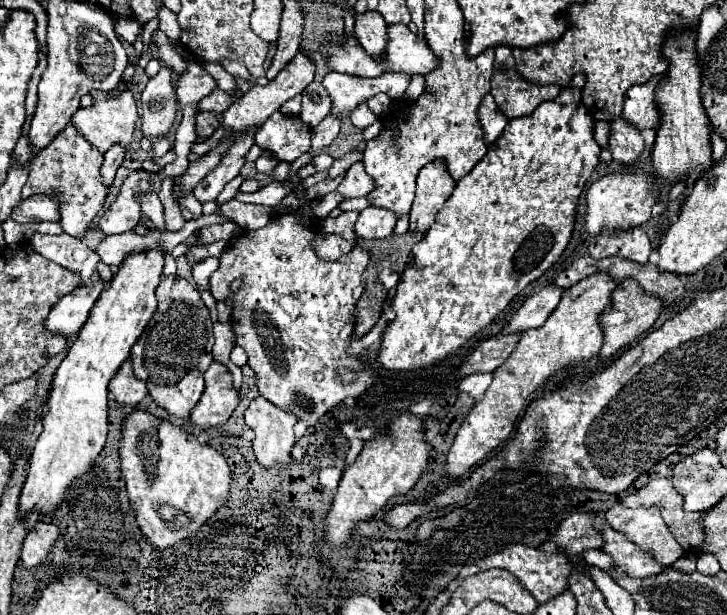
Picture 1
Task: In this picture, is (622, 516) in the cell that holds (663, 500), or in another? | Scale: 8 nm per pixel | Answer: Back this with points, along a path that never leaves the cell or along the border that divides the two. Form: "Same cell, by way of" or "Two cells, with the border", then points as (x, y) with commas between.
Two cells, with the border (620, 502), (625, 507), (630, 507), (631, 509), (639, 507), (657, 508), (663, 521), (670, 527), (673, 537), (675, 537), (685, 553)

